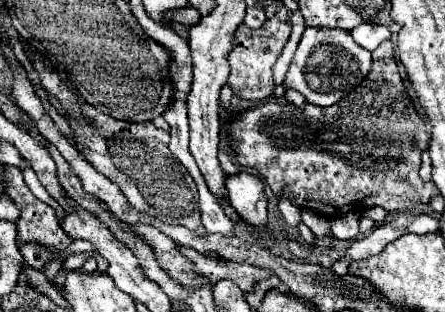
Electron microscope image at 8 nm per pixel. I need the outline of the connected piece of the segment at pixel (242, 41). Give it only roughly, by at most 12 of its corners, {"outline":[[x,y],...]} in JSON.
{"outline":[[291,23],[237,27],[227,85],[263,101]]}

